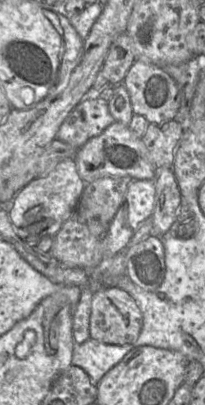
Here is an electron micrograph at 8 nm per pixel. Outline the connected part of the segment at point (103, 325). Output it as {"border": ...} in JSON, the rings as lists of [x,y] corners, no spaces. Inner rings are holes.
{"border":[[[110,287],[94,293],[90,338],[105,344],[132,344],[139,337],[142,326],[141,310],[128,292]]]}

